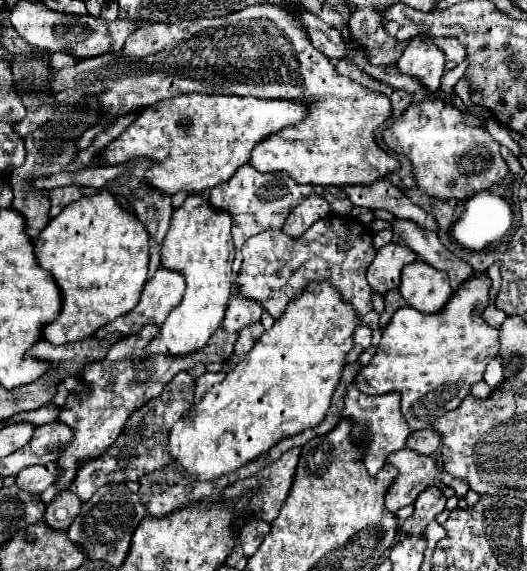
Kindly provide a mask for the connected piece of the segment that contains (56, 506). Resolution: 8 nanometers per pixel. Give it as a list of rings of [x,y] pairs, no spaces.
[[[64,490],[62,494],[56,494],[56,498],[48,504],[46,514],[44,514],[44,522],[48,524],[48,528],[56,528],[56,530],[66,530],[72,520],[76,518],[76,514],[80,514],[82,502],[80,498],[76,498],[76,494]]]

